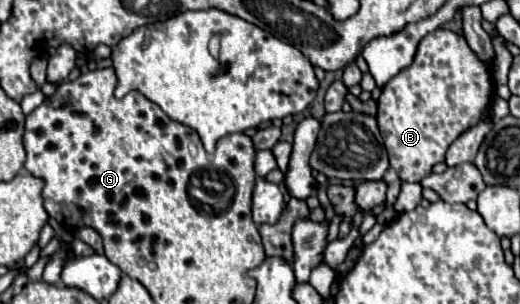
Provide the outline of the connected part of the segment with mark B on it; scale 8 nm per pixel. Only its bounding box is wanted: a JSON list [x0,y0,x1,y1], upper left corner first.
[377,28,495,182]

